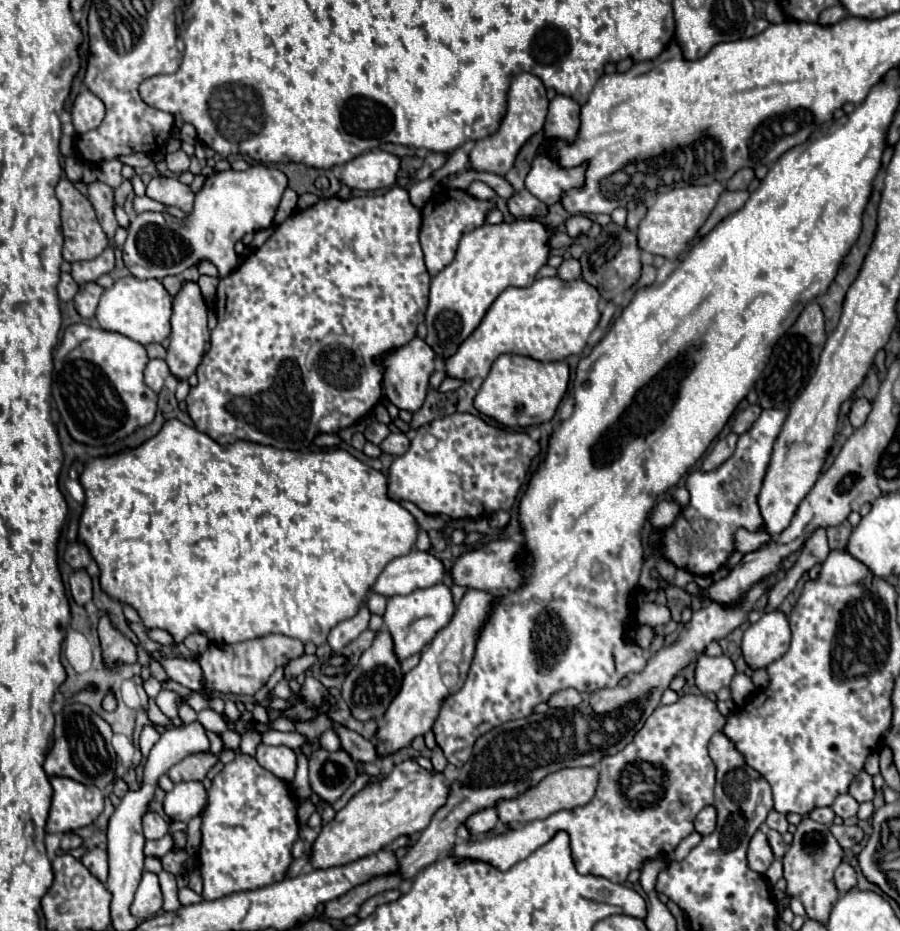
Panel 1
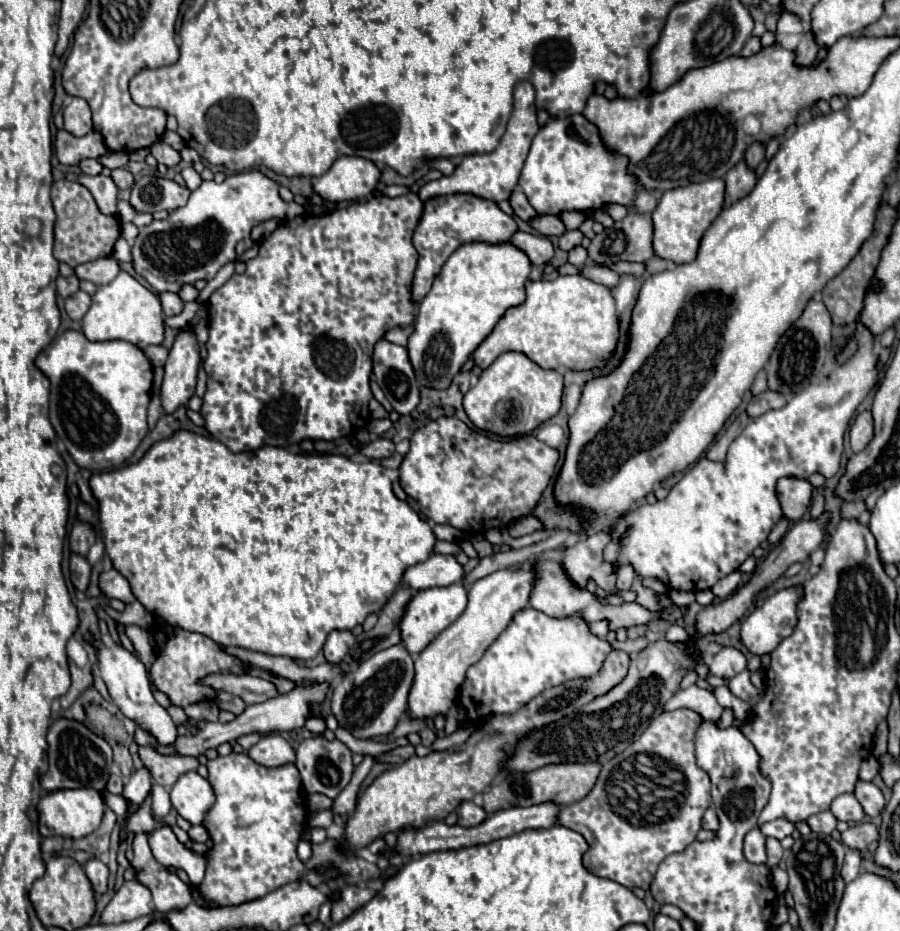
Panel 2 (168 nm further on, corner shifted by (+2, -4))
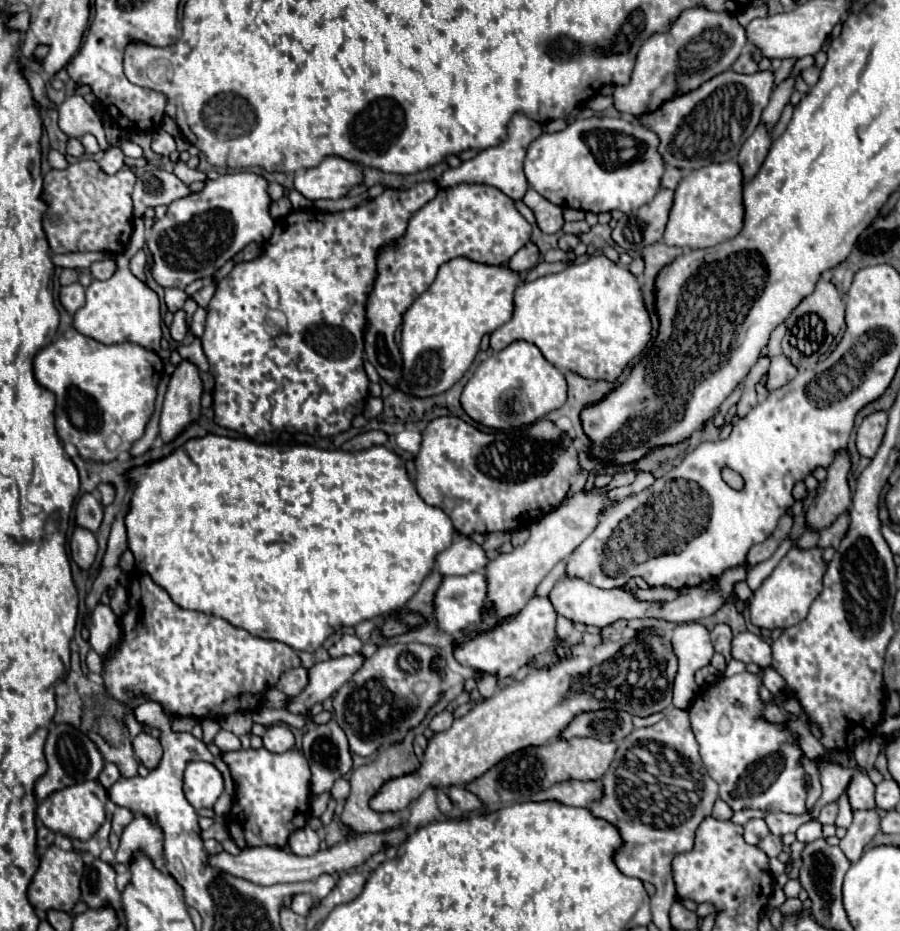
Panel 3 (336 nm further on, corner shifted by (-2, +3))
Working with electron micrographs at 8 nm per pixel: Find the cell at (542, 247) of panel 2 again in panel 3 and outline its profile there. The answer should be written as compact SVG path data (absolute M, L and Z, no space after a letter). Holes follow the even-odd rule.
M529 241L527 245L523 245L523 249L519 249L519 253L515 253L515 257L511 257L509 261L509 267L517 273L523 273L527 269L533 269L539 261L539 247Z

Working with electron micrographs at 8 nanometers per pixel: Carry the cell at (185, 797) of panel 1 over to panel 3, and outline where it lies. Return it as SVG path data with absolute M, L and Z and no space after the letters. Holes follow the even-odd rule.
M193 761L185 769L183 779L183 793L187 801L195 809L211 809L219 795L223 793L223 779L221 773L205 761Z

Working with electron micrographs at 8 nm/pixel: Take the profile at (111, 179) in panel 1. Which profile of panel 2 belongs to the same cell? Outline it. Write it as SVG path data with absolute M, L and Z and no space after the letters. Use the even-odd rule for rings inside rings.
M85 158L85 160L81 160L77 166L81 168L81 172L83 172L83 174L91 174L91 176L95 176L95 174L101 174L101 164L99 164L97 160L91 160L91 158Z

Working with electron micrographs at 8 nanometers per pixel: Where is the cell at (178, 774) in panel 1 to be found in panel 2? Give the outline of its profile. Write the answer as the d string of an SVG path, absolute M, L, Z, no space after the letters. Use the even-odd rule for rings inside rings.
M141 746L139 748L139 758L143 762L143 766L151 772L153 780L161 786L165 786L167 790L175 784L175 780L189 772L189 770L197 770L197 758L193 756L167 756L167 754L159 754L155 748L151 746Z

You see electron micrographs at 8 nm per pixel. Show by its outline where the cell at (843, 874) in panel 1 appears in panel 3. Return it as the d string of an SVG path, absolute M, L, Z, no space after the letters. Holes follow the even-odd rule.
M853 811L853 823L847 835L841 839L839 847L851 863L859 861L869 841L879 833L879 813L877 811Z

